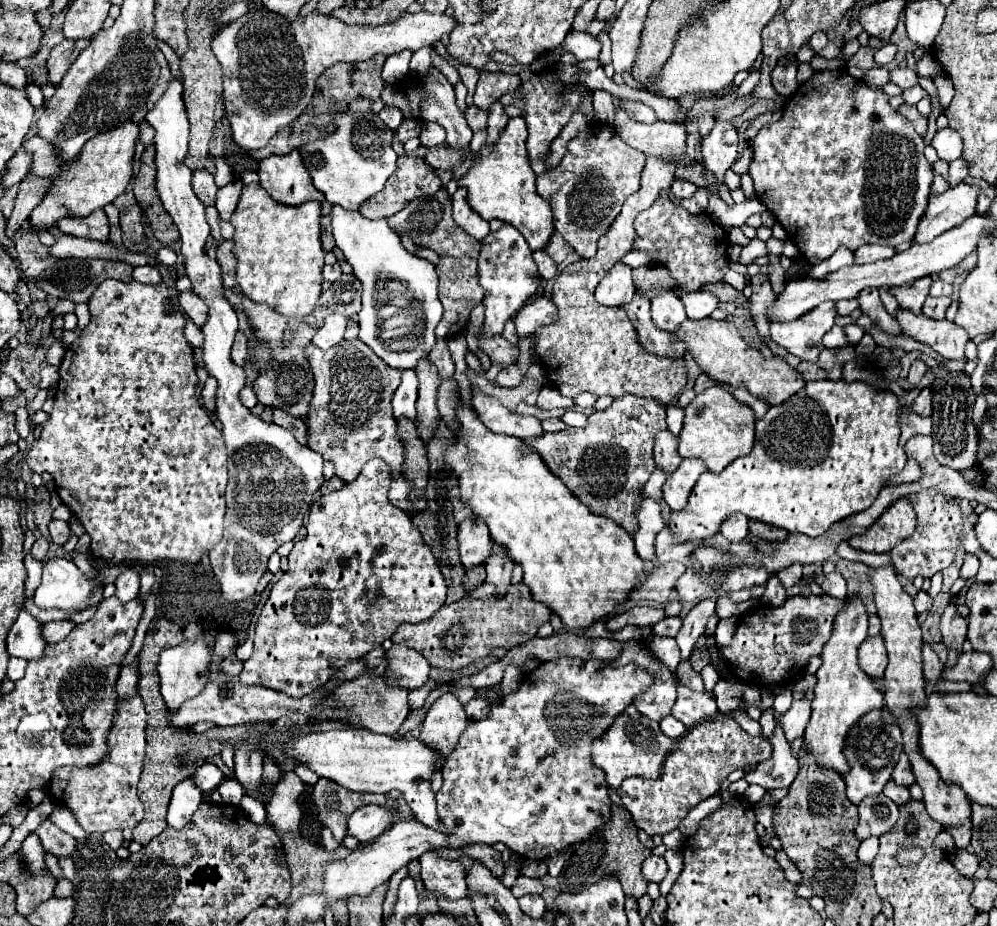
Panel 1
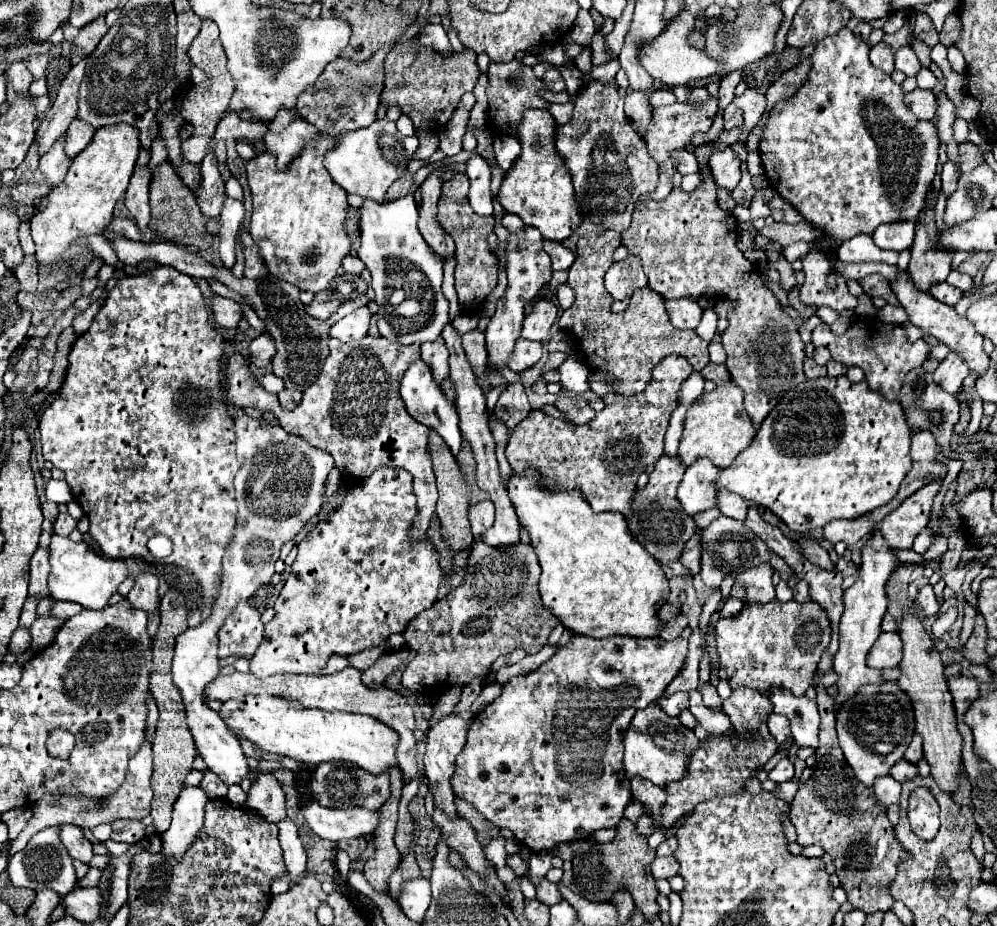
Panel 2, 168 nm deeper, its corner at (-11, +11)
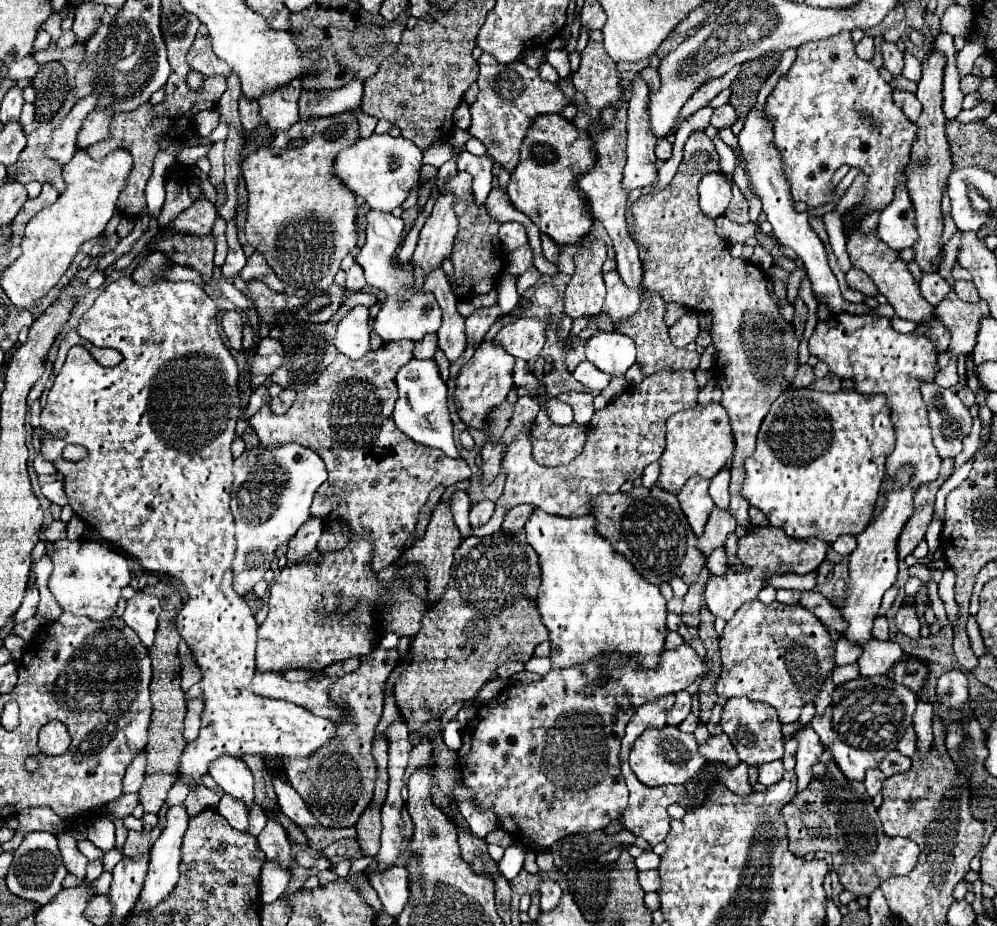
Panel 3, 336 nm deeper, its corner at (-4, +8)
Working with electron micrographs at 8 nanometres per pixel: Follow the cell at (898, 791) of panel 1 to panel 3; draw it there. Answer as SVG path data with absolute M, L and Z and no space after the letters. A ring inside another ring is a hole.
M893 749L893 753L889 753L879 765L879 769L885 773L885 777L891 777L895 773L905 773L905 771L909 771L909 767L911 767L911 759L901 755L897 749Z

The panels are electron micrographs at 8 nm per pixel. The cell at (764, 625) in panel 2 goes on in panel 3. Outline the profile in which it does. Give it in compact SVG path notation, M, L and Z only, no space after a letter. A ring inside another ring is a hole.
M761 601L745 603L735 617L727 623L721 635L721 661L723 673L717 679L717 695L719 697L749 697L751 701L761 701L777 709L781 723L793 723L800 718L801 710L806 703L813 703L817 697L817 689L825 683L825 677L833 673L837 667L835 663L835 649L829 637L829 631L823 627L821 621L803 605L783 605L773 601L771 605L763 605Z

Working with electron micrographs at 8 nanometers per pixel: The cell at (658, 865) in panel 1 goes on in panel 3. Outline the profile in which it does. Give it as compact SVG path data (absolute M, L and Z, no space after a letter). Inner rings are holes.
M653 869L653 871L643 871L643 873L639 873L639 883L641 883L641 889L643 889L645 893L649 893L649 891L657 891L659 885L661 885L659 871Z

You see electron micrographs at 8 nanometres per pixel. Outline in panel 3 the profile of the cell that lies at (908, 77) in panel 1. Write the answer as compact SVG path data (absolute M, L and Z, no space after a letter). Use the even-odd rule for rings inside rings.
M883 41L881 43L881 55L883 55L883 63L891 71L891 75L893 77L901 75L901 69L903 69L903 53L897 49L897 45L891 43L891 41Z

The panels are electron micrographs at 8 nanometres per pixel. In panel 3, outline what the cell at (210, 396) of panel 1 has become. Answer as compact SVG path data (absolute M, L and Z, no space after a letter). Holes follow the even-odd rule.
M407 339L385 343L381 349L371 351L369 355L357 361L339 353L337 359L317 377L313 385L297 393L293 407L285 415L273 415L269 407L263 405L259 413L255 413L249 419L249 423L259 435L259 447L271 449L273 445L299 443L319 453L319 457L327 465L329 477L313 497L311 517L319 517L323 523L343 521L349 527L349 541L353 541L353 537L369 535L373 543L371 565L375 571L389 567L401 555L405 541L415 529L421 507L425 505L429 493L437 485L453 485L471 477L471 469L463 459L451 459L445 453L441 453L441 449L417 445L397 429L393 421L393 405L397 401L395 375L399 367L403 367L411 359L413 341Z

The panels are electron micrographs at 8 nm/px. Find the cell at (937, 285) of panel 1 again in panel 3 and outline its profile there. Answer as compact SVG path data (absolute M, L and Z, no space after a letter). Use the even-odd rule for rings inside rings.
M957 281L955 283L955 293L959 295L961 301L969 301L969 303L979 301L979 295L977 295L977 289L975 289L973 281Z

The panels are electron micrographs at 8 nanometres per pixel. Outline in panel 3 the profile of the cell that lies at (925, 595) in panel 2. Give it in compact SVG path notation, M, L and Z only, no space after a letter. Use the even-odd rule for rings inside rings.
M909 605L909 607L901 607L899 611L897 611L897 615L895 615L895 625L897 625L897 629L903 633L903 635L907 635L907 637L911 637L911 639L917 639L919 637L919 619L917 619L917 615L915 615L915 609Z

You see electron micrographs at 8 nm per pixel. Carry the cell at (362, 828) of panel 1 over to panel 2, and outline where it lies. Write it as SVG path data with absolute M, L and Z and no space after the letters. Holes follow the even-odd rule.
M310 802L302 808L302 814L314 834L332 842L370 836L378 826L378 810L368 808L330 810L320 806L318 802Z

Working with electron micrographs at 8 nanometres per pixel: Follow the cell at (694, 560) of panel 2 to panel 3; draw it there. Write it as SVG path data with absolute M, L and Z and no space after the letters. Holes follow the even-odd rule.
M713 509L709 521L707 521L707 527L705 527L705 533L703 537L699 537L699 549L703 555L711 555L711 551L717 547L721 547L727 539L727 535L735 533L735 527L737 523L733 521L733 515L729 511L723 511L723 509Z

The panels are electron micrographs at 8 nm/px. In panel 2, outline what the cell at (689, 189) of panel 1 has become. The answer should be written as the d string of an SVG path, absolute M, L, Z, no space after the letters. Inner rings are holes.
M682 150L682 152L676 152L674 158L676 158L676 168L678 168L680 174L694 174L694 172L700 170L694 152L686 152L686 150Z

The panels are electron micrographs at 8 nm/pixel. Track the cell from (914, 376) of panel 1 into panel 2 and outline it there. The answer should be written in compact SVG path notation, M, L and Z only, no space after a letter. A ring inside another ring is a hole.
M924 334L924 340L926 340L928 346L930 346L930 356L932 356L932 358L942 360L942 358L948 354L948 348L946 348L942 342L938 342L936 338L932 338L930 334Z

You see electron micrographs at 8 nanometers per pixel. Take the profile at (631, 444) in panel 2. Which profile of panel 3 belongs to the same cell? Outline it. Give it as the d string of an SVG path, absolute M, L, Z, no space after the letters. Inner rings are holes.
M663 369L655 375L645 377L639 385L629 387L621 397L611 401L605 409L595 411L589 423L587 443L583 453L569 465L543 467L531 457L531 425L519 433L513 445L507 447L503 467L507 471L507 483L497 499L495 515L483 525L473 527L471 535L485 537L501 529L503 517L521 503L531 503L537 509L561 515L561 517L581 517L589 513L589 501L601 493L617 493L619 487L629 481L629 477L641 477L649 463L655 463L665 449L665 421L669 415L691 409L697 403L697 381L691 371L669 371Z

